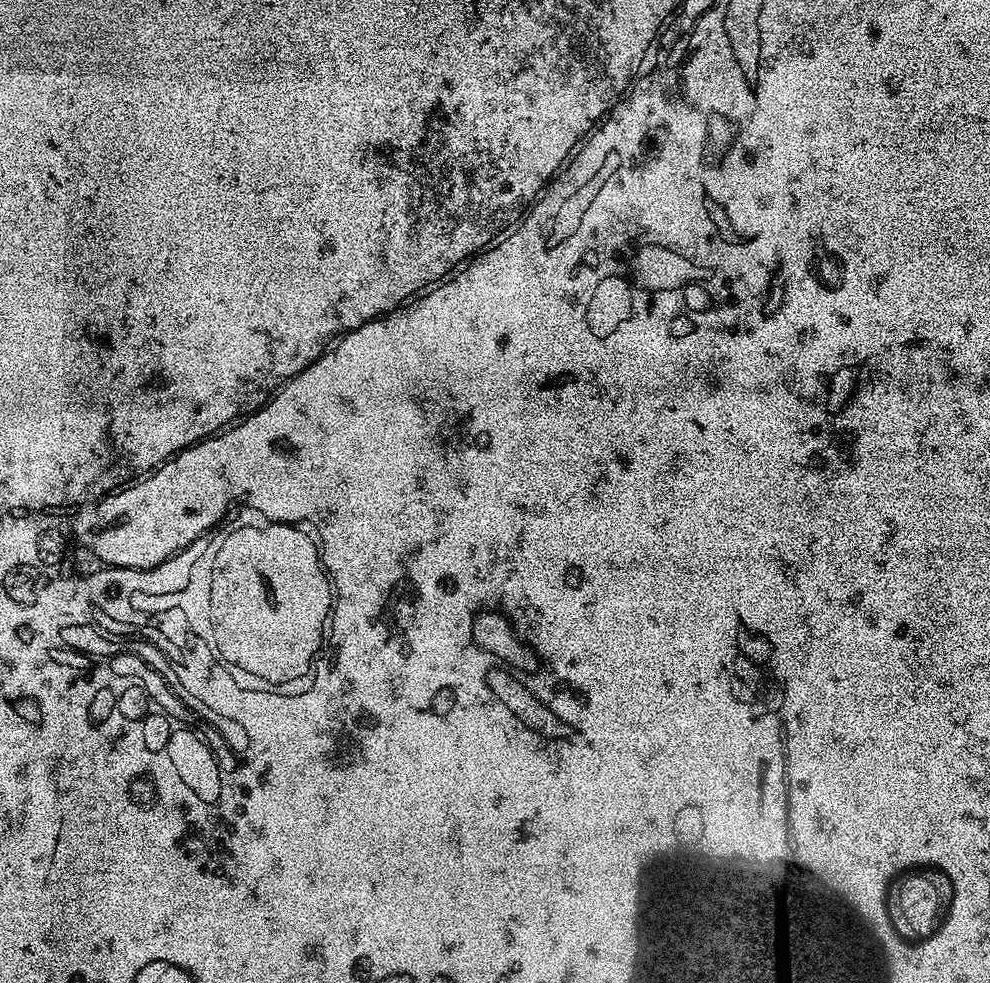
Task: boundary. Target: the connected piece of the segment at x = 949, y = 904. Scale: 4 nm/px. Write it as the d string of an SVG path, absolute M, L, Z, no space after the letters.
M936 860L900 864L900 868L888 872L888 880L884 880L884 896L880 896L884 924L888 924L888 932L892 932L904 948L920 948L920 944L936 940L936 936L948 928L952 908L956 908L956 896L960 896L960 888L956 888L956 880L952 880L952 872L948 872L944 864L936 864Z

